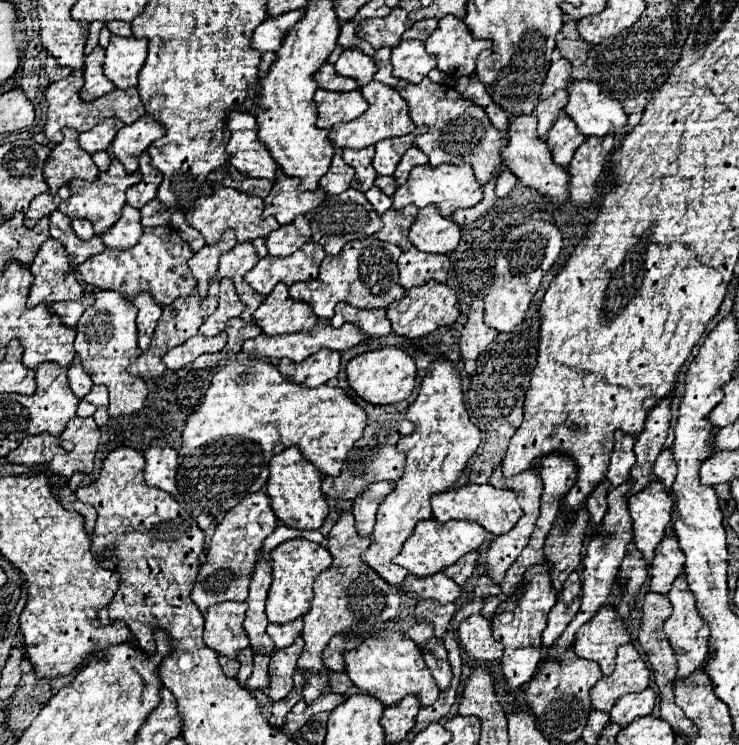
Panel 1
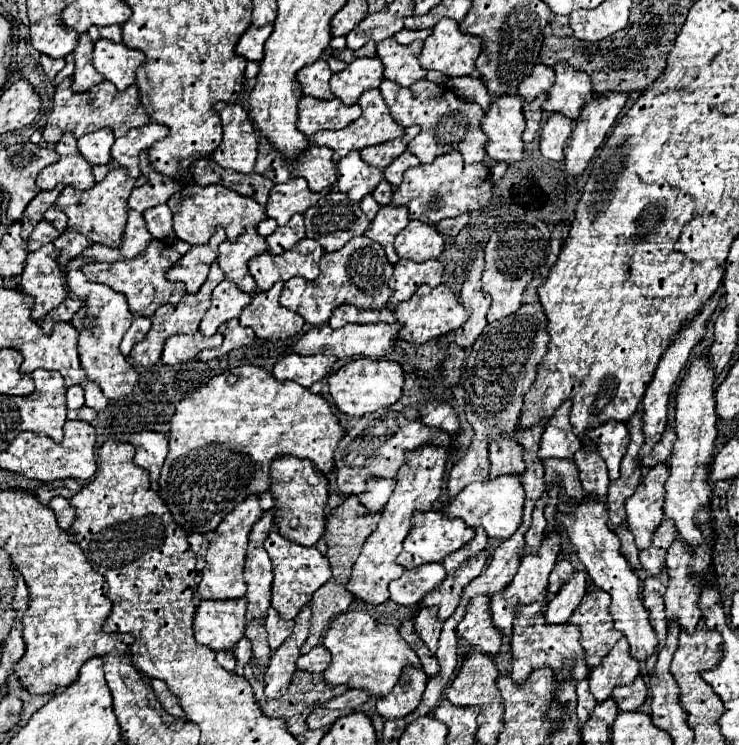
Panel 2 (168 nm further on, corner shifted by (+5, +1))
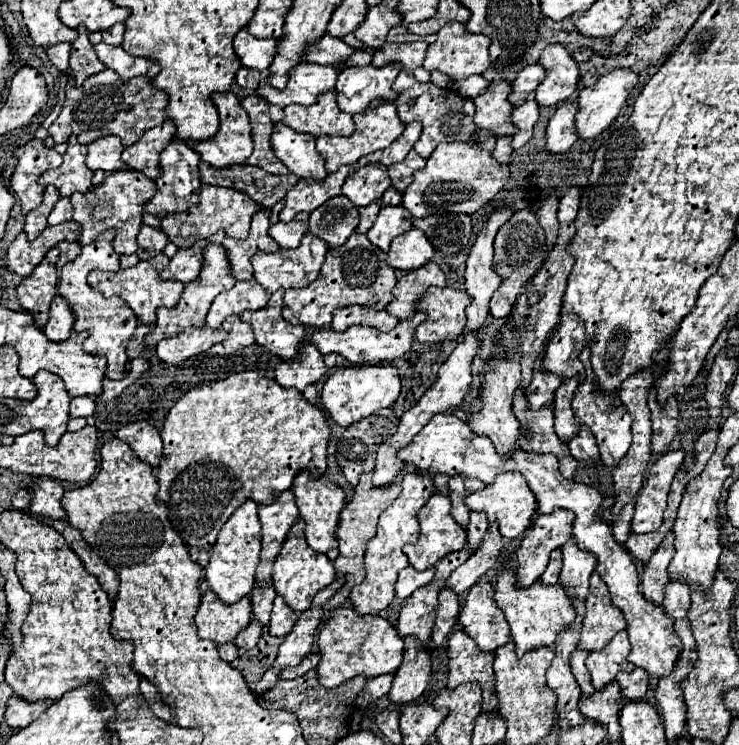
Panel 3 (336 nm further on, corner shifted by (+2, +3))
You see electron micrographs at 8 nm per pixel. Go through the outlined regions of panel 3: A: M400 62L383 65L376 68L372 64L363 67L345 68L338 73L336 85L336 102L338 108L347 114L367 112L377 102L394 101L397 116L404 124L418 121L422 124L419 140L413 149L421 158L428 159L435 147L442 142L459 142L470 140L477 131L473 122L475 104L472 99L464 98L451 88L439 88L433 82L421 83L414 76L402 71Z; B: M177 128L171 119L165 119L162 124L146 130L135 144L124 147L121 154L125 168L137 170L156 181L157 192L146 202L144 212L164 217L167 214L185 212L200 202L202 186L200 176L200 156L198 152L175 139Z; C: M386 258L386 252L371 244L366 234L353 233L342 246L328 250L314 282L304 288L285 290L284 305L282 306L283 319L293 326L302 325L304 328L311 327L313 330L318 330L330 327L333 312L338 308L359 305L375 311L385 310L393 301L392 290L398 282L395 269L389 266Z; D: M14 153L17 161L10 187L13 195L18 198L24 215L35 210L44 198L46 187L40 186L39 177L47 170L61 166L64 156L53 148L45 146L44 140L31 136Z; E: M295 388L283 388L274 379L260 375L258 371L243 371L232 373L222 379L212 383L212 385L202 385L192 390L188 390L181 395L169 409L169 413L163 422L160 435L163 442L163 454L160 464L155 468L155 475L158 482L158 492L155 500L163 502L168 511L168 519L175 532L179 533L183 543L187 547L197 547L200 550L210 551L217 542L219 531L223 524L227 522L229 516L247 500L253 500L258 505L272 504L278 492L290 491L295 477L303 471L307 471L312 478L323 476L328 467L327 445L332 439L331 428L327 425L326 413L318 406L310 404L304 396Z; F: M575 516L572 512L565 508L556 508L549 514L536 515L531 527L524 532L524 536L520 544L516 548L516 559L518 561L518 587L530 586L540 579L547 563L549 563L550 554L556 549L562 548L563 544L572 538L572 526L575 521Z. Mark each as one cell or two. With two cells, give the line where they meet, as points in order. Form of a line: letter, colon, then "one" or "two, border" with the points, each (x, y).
A: two, border (402, 71), (393, 82), (393, 89), (397, 95), (393, 100)
B: two, border (174, 138), (159, 155), (161, 173), (155, 180)
C: one
D: one
E: one
F: one

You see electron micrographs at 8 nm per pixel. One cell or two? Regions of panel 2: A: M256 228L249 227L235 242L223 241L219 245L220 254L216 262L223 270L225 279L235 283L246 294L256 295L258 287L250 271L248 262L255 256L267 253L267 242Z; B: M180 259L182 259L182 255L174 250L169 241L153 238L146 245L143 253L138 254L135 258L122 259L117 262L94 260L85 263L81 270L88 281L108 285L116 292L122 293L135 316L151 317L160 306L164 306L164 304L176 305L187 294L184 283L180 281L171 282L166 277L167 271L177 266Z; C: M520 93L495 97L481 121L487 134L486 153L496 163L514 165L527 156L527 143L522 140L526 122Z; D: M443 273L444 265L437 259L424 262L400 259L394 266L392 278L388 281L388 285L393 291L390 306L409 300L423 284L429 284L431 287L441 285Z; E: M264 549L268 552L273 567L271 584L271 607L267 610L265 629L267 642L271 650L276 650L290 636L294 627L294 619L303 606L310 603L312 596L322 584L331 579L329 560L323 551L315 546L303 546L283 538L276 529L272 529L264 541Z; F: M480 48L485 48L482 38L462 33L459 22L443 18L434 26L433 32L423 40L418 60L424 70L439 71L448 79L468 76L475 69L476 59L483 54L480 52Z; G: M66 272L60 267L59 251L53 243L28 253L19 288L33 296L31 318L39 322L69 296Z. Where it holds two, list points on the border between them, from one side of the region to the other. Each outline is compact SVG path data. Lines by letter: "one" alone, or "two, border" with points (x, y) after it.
A: one
B: one
C: one
D: one
E: two, border (270, 607), (279, 617), (293, 619)
F: one
G: one

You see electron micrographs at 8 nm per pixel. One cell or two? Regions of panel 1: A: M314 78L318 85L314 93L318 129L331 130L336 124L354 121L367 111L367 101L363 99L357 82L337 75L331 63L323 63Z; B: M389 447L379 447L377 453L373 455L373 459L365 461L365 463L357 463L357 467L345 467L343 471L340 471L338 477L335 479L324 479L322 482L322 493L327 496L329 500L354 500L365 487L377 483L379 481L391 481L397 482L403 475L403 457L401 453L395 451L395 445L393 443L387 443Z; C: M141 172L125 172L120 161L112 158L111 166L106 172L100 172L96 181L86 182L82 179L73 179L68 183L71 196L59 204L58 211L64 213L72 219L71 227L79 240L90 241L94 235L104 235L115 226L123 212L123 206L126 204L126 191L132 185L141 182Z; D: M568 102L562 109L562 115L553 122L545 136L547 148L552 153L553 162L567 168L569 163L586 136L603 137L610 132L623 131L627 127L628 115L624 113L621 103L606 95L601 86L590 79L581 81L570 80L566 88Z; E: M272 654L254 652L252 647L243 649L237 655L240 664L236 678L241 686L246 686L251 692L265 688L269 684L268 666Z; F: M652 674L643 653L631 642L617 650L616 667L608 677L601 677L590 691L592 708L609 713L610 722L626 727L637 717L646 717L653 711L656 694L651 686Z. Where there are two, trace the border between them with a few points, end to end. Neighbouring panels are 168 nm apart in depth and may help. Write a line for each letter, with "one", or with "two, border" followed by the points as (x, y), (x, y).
A: two, border (318, 88), (342, 92), (357, 88)
B: one
C: two, border (72, 220), (75, 218), (87, 220), (91, 224), (94, 234)
D: two, border (562, 113), (574, 124), (585, 136)
E: two, border (254, 652), (253, 664), (246, 680), (246, 685)
F: two, border (650, 687), (637, 692), (623, 694), (612, 705), (609, 712)

